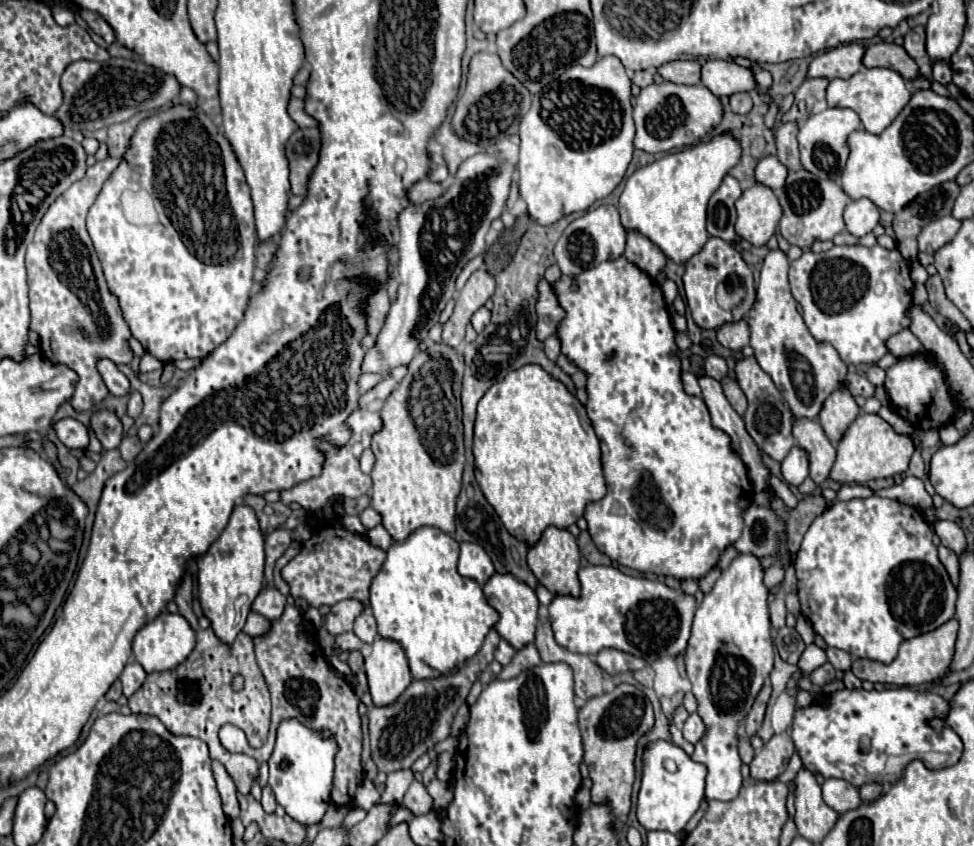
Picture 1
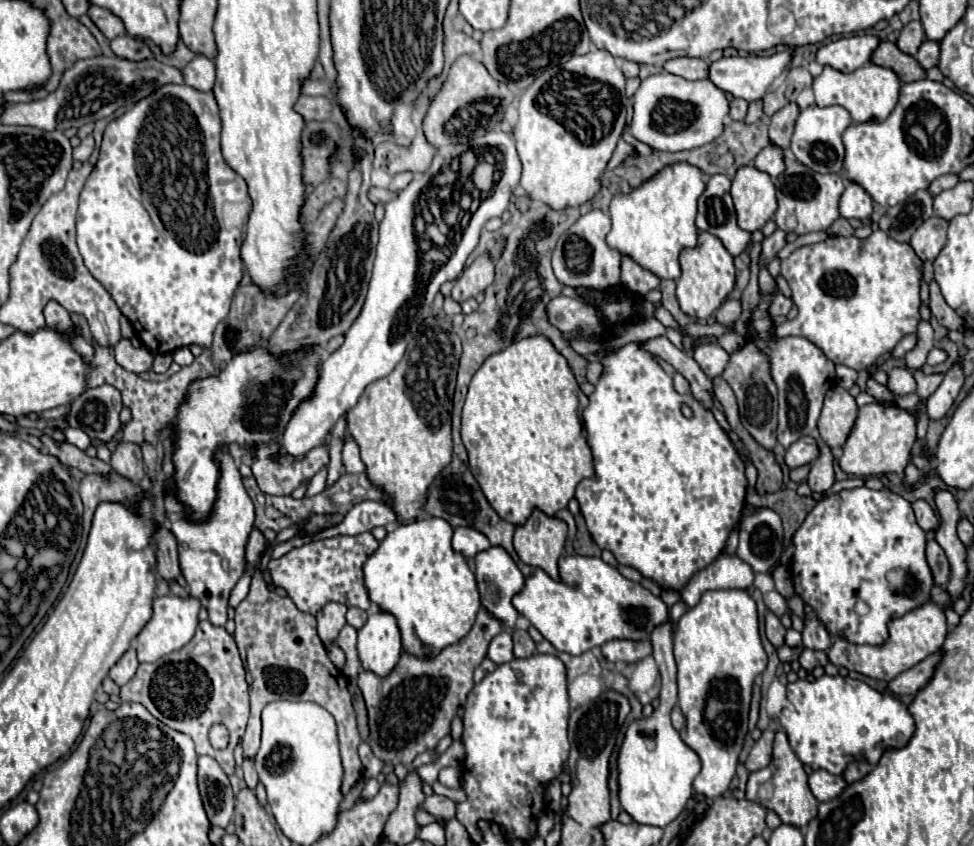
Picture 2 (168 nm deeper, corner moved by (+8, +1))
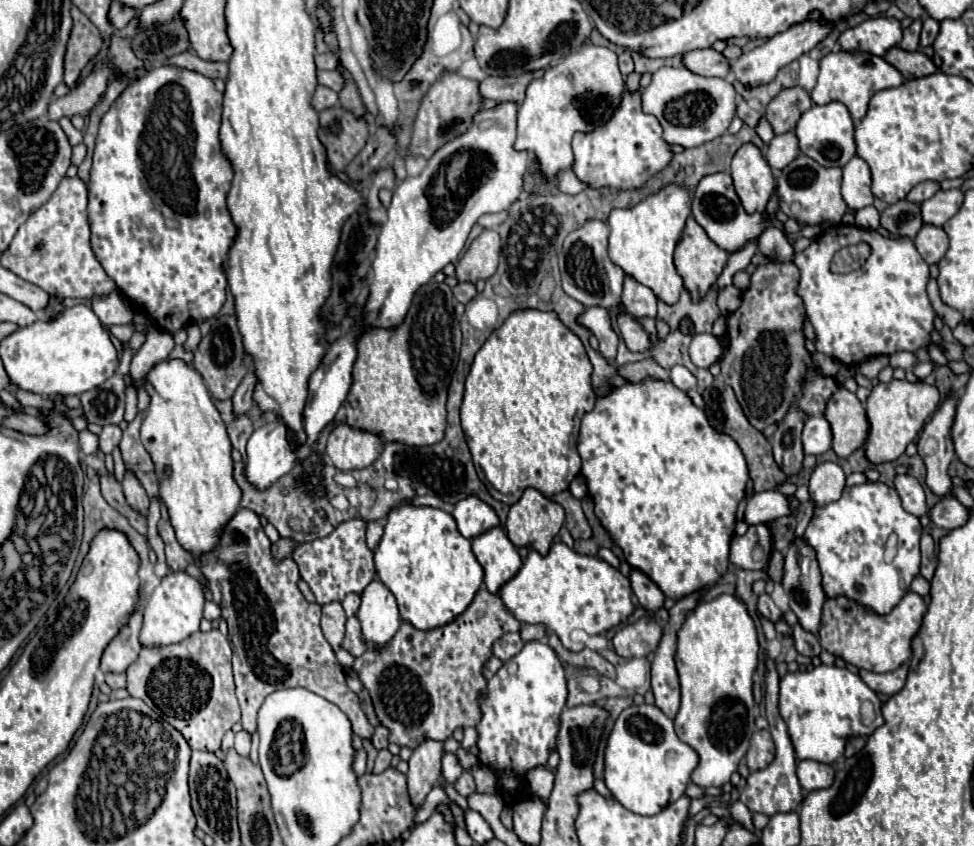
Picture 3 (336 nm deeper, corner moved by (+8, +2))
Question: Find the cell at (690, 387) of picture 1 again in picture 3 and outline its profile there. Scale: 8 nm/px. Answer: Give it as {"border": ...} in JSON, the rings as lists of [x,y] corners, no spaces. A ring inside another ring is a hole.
{"border":[[[676,365],[670,369],[670,381],[680,389],[680,391],[690,391],[696,387],[696,377],[684,367],[684,365]]]}

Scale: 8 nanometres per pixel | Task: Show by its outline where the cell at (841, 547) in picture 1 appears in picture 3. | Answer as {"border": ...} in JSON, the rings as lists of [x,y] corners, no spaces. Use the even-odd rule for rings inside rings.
{"border":[[[866,481],[856,487],[846,487],[838,501],[816,509],[804,539],[816,549],[826,595],[848,595],[860,605],[868,605],[876,613],[886,615],[904,597],[920,571],[920,535],[922,525],[918,517],[902,509],[896,489]],[[890,533],[898,535],[898,553],[886,563],[884,547]]]}

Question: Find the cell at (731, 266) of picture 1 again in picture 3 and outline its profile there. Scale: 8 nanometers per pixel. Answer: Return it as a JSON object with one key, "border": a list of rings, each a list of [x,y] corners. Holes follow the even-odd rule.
{"border":[[[688,217],[684,233],[682,233],[682,237],[674,249],[674,265],[676,265],[678,275],[684,281],[684,287],[690,291],[694,301],[704,297],[704,293],[708,289],[712,289],[712,285],[716,283],[718,275],[722,273],[722,269],[726,265],[726,259],[728,259],[728,253],[724,249],[720,249],[692,217]]]}

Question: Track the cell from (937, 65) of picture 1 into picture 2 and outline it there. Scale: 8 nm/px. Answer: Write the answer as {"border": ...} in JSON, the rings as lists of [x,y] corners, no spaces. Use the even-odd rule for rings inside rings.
{"border":[[[924,40],[924,44],[920,46],[918,54],[916,54],[916,60],[918,64],[924,68],[924,70],[930,70],[938,64],[940,60],[940,46],[936,42],[930,42],[930,40]]]}

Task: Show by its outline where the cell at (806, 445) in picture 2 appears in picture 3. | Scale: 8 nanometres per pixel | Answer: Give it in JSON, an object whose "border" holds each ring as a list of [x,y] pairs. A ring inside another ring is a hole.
{"border":[[[824,415],[810,417],[808,421],[804,421],[802,443],[804,443],[804,451],[810,455],[820,455],[830,449],[832,429],[830,429],[830,423],[826,421]]]}

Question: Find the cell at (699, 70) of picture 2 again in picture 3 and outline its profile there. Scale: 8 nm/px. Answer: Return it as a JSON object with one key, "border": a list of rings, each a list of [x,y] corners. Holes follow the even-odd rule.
{"border":[[[694,49],[684,55],[684,65],[704,77],[728,77],[730,61],[714,49]]]}

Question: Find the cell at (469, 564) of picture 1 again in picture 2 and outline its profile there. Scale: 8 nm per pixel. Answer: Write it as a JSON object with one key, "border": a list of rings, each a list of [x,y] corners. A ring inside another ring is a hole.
{"border":[[[456,528],[452,538],[454,552],[462,554],[466,560],[474,560],[478,552],[484,552],[490,548],[486,536],[480,536],[480,532],[472,532],[472,528]]]}

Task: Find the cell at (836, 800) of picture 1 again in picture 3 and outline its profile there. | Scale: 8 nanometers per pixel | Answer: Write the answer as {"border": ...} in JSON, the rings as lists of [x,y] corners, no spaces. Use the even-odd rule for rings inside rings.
{"border":[[[798,761],[796,765],[796,777],[800,781],[800,787],[806,791],[816,791],[832,785],[834,779],[834,767],[818,761]]]}

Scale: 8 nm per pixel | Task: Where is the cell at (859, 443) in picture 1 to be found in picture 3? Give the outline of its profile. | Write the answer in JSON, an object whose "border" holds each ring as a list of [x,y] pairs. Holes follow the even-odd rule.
{"border":[[[892,379],[890,383],[878,383],[864,403],[868,421],[870,421],[866,457],[872,463],[884,463],[884,461],[898,459],[906,451],[906,445],[916,439],[926,419],[938,409],[938,403],[940,403],[938,389],[920,379],[914,383],[906,379]]]}

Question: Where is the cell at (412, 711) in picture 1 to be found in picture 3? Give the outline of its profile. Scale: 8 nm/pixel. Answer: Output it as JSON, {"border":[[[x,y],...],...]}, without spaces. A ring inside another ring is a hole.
{"border":[[[482,583],[474,601],[452,623],[430,631],[420,631],[408,621],[402,621],[400,629],[384,649],[368,647],[364,655],[356,657],[352,669],[368,689],[380,723],[390,729],[390,743],[398,743],[400,747],[408,745],[414,749],[428,737],[446,741],[456,727],[476,727],[482,717],[480,693],[484,693],[488,685],[482,675],[482,667],[492,657],[494,641],[508,631],[520,631],[520,623],[500,603],[500,597],[490,593]]]}

